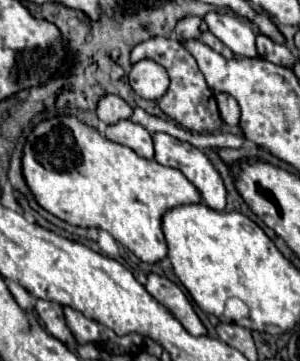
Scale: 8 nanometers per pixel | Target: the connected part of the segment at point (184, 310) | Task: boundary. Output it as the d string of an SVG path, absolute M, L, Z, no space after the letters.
M151 272L151 274L147 274L145 288L147 288L147 292L151 292L151 296L155 296L155 300L159 300L183 324L183 328L187 328L187 332L191 332L193 336L201 336L207 332L205 326L201 324L199 316L195 314L193 306L189 304L187 296L183 294L183 290L177 284Z

